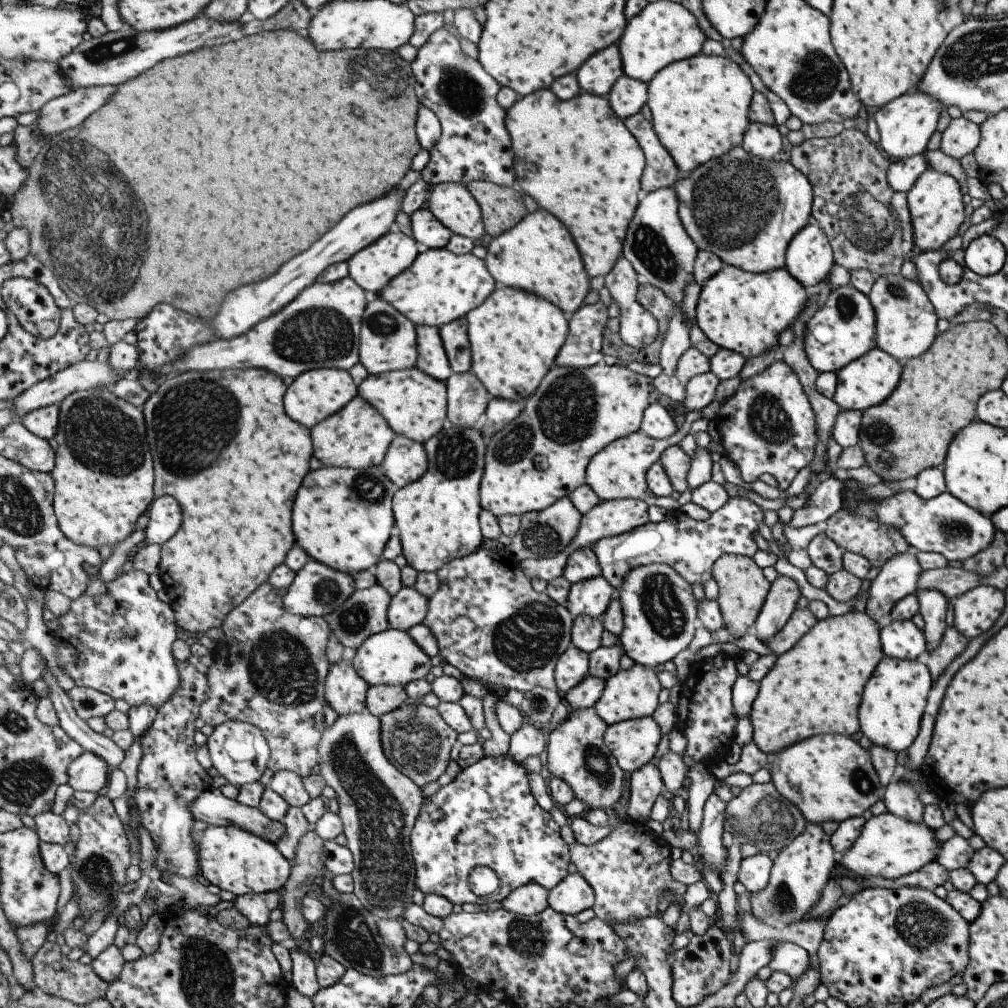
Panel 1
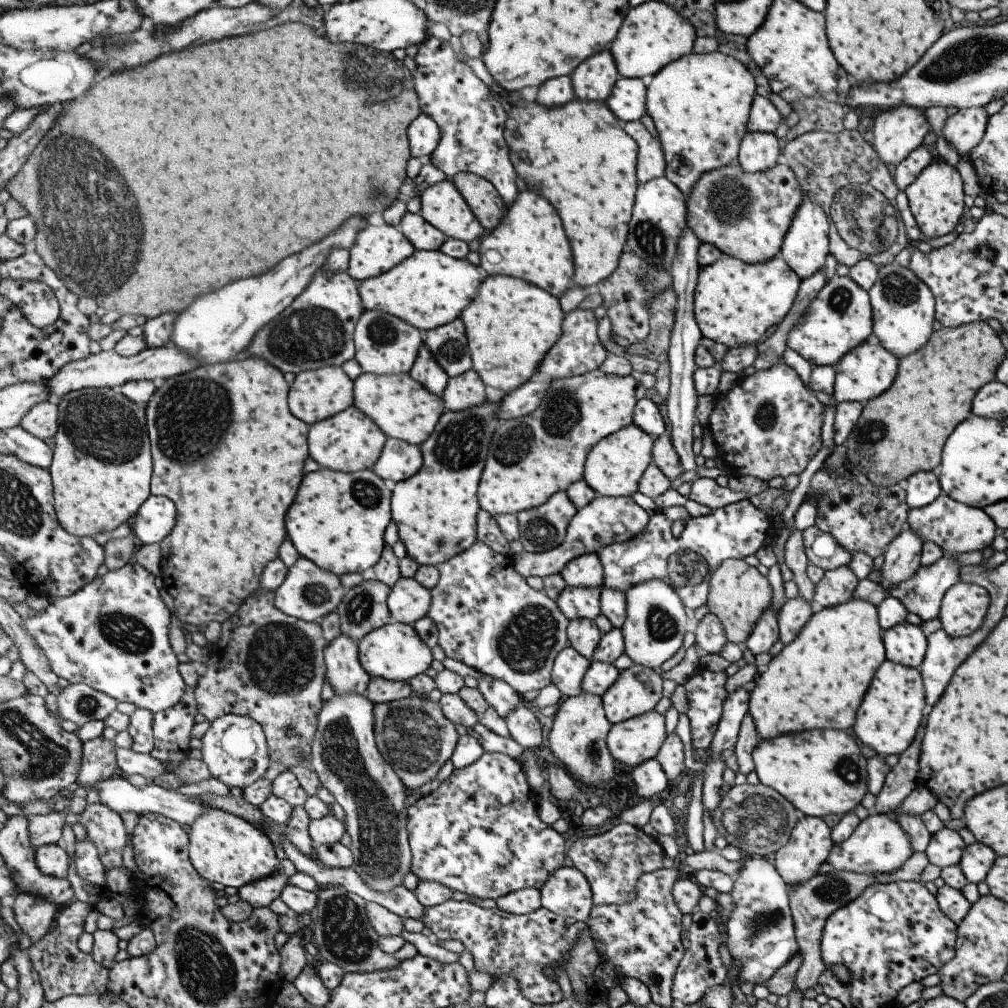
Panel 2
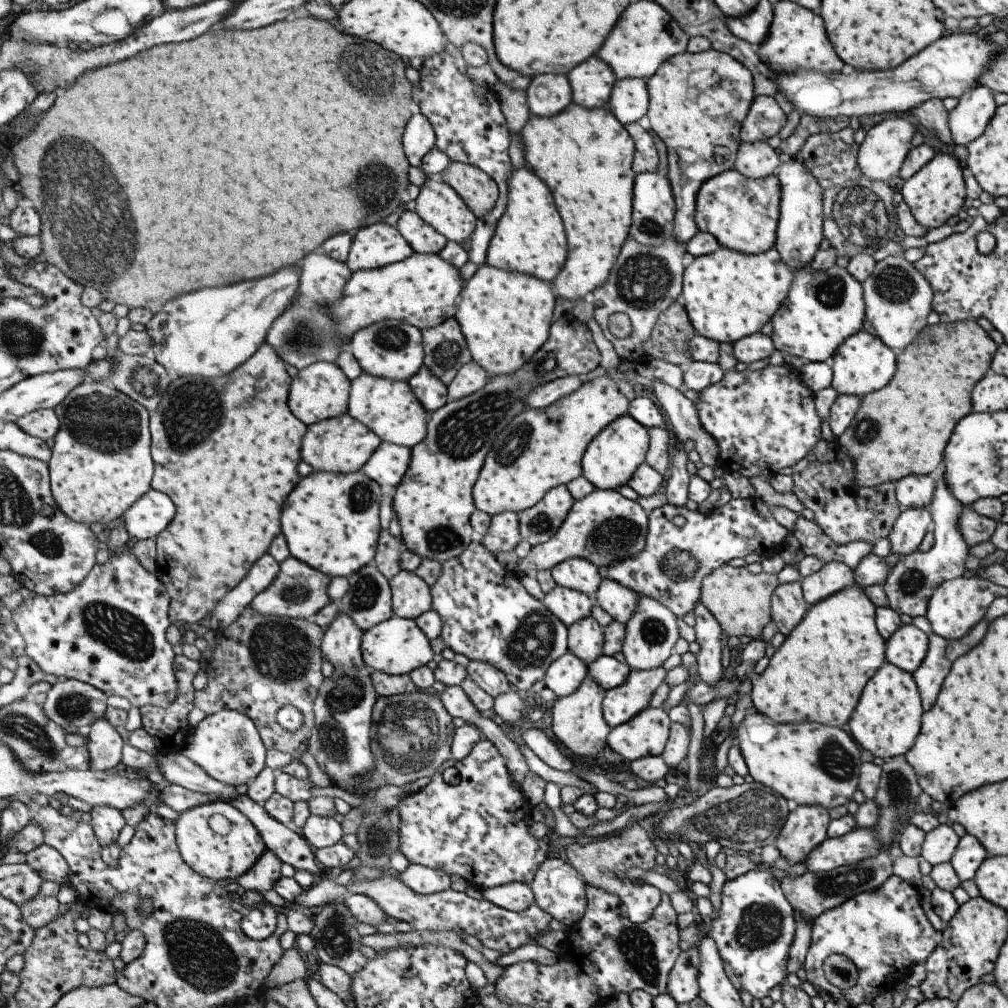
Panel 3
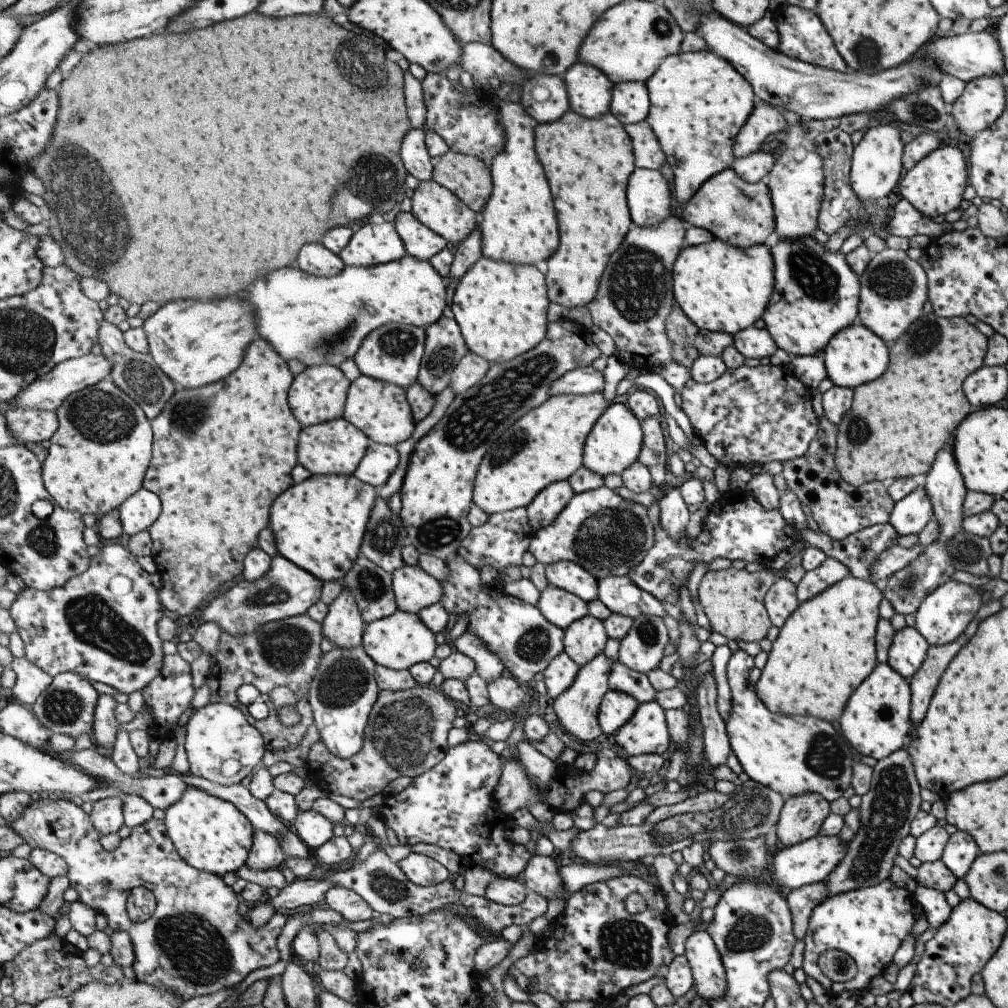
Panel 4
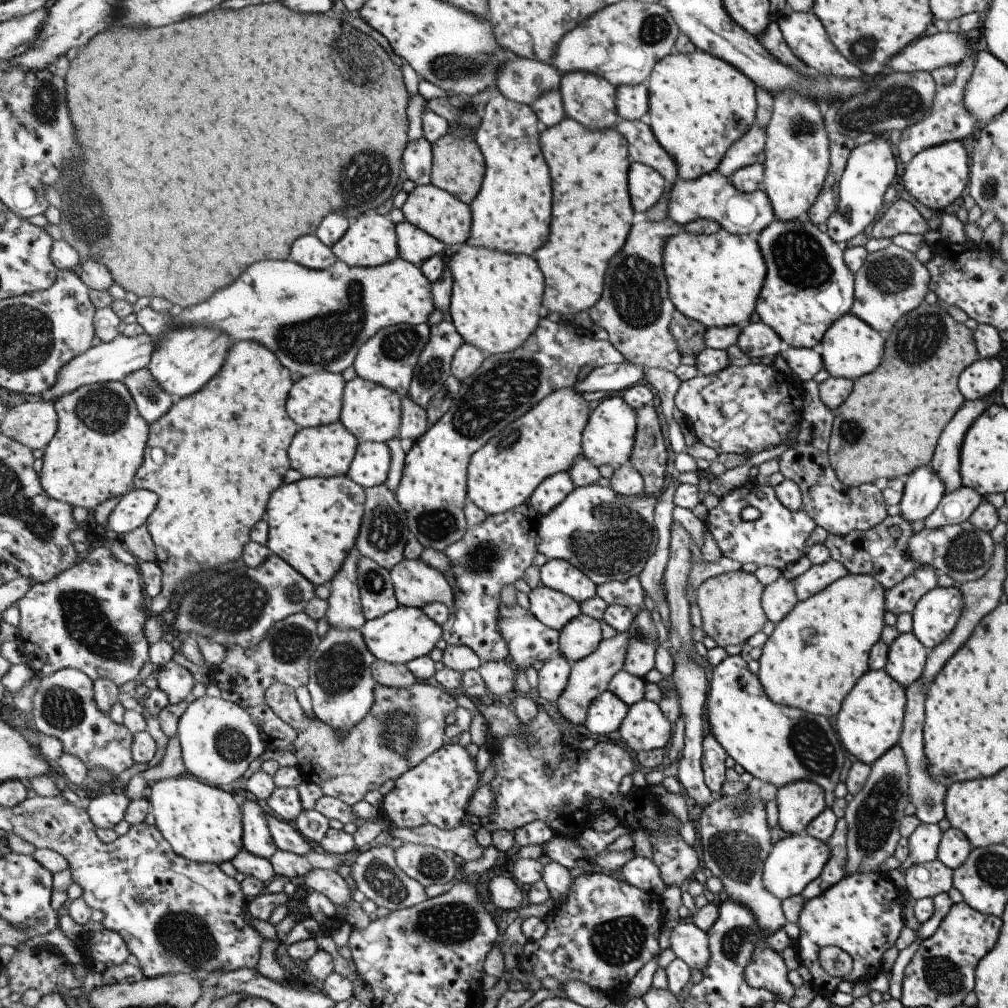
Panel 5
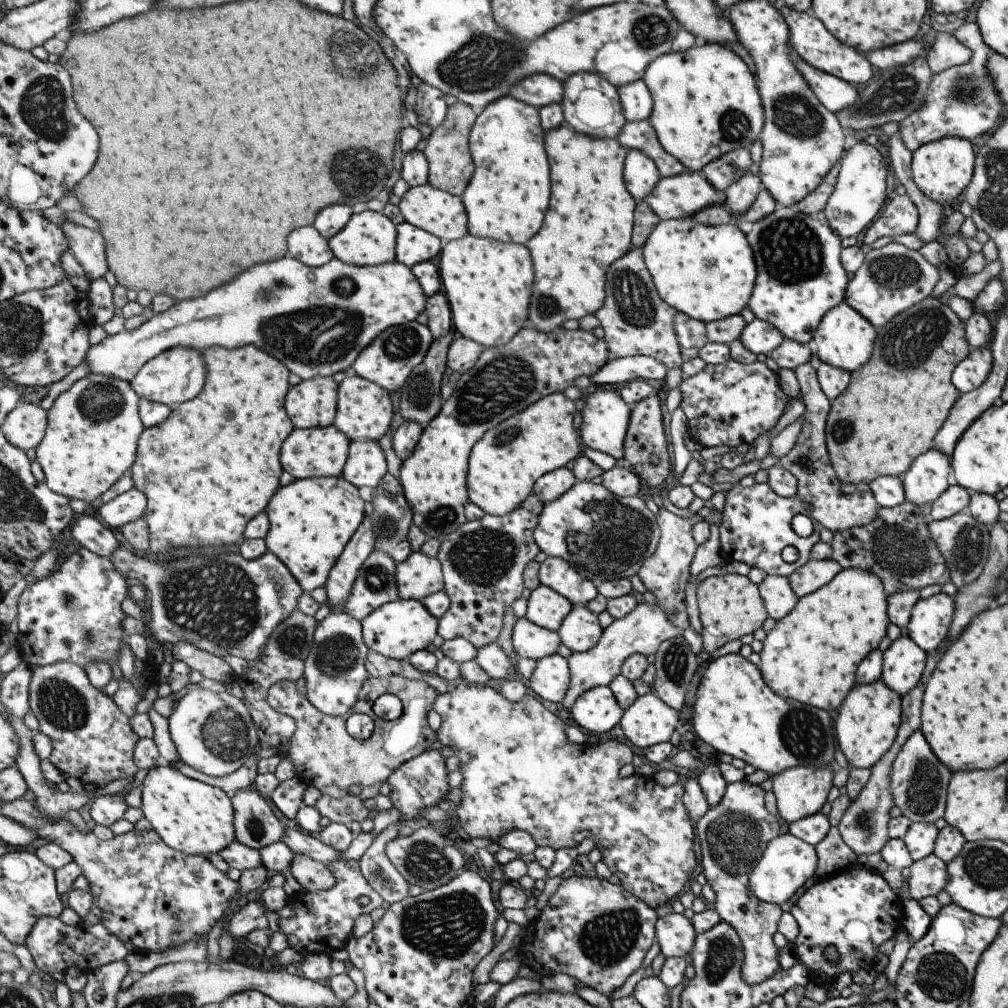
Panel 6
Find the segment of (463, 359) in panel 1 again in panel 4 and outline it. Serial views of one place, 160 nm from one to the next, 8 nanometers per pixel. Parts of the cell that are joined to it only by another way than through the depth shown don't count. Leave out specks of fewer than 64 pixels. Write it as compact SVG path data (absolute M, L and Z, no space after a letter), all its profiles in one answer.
M442 317L426 328L427 342L424 364L418 382L436 395L452 386L452 377L470 349L454 318Z

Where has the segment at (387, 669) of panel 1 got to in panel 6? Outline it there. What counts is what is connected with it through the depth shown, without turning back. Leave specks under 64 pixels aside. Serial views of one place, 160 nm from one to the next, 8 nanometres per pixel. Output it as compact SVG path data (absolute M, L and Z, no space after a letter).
M399 598L384 604L363 621L364 639L371 651L387 658L408 659L412 654L424 651L433 644L439 634L439 622L440 619L422 601Z

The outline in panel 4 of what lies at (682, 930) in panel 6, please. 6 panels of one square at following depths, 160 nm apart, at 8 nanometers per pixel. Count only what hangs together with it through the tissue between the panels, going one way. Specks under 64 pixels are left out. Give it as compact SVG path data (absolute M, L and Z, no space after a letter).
M702 928L694 931L685 942L684 955L689 959L696 992L704 1000L717 1000L725 992L725 973L713 940Z

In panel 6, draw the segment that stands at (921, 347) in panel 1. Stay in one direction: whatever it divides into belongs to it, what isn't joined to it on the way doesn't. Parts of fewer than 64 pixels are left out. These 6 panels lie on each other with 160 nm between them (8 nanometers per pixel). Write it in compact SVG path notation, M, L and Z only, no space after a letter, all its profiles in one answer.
M892 242L864 254L861 266L848 280L844 301L878 329L896 314L929 297L938 278L937 268L918 251Z

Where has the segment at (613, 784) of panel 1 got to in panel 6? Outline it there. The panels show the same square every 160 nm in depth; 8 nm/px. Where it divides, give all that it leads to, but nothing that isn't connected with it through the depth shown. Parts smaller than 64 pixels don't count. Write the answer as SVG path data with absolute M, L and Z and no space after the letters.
M644 602L625 618L614 619L604 630L604 634L595 648L585 652L572 653L568 658L572 682L565 695L563 706L572 710L577 699L584 692L597 687L611 686L612 682L616 680L616 676L622 674L625 661L629 657L634 654L656 655L663 642L679 637L681 634L680 628L668 617L668 611L657 603L655 606L649 606Z

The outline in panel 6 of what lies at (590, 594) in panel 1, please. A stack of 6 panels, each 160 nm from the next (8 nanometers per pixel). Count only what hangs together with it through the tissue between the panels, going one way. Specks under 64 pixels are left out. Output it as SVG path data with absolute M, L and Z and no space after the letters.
M541 584L532 590L528 598L526 616L531 622L558 631L574 607L575 605L568 598L547 585Z

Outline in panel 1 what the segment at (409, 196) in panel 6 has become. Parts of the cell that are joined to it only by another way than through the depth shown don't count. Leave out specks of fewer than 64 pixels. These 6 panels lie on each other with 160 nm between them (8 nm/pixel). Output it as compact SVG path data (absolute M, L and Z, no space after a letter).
M443 183L431 189L429 208L453 234L483 238L484 214L477 199L465 183Z

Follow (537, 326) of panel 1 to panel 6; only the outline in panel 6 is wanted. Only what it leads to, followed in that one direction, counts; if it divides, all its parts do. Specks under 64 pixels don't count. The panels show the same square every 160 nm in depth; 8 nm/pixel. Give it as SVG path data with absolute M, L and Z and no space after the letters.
M468 234L465 238L443 245L440 254L442 288L451 303L454 330L457 334L481 343L484 348L509 344L526 326L529 326L532 296L536 285L536 267L532 251L525 245L504 243Z

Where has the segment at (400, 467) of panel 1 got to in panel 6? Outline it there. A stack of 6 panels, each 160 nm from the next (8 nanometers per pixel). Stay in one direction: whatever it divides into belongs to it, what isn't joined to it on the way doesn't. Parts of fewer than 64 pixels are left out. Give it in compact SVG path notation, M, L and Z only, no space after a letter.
M352 441L348 461L344 468L343 476L352 482L355 486L372 486L374 489L385 478L387 474L387 456L381 448L381 443L378 441Z

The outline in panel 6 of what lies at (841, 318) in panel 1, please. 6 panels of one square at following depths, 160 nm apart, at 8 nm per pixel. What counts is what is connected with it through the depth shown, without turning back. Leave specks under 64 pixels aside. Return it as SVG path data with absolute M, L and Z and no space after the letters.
M778 206L771 214L749 225L747 233L749 246L757 254L757 266L761 266L761 274L756 274L757 286L753 285L753 298L748 300L749 310L755 319L774 326L784 339L811 344L812 334L823 315L844 301L848 279L840 263L840 238L814 216L803 214L793 206Z

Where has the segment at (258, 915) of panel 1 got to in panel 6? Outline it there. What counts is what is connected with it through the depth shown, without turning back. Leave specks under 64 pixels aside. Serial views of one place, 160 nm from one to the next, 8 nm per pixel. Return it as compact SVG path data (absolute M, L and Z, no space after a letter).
M254 786L231 793L236 809L236 838L239 842L261 850L279 842L287 828L273 814L269 802Z

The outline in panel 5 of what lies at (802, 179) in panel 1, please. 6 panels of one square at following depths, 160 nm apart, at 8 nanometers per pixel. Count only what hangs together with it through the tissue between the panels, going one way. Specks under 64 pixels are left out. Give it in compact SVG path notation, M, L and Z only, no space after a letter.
M712 171L694 181L679 178L670 192L667 216L683 227L699 219L709 219L717 222L729 234L753 236L763 232L775 220L768 195L761 188L750 193L741 192L733 186L730 178L719 171Z

